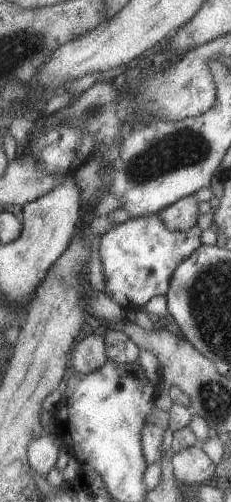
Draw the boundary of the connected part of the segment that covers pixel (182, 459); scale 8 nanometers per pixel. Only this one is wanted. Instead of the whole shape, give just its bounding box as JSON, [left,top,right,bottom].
[170,446,214,484]

